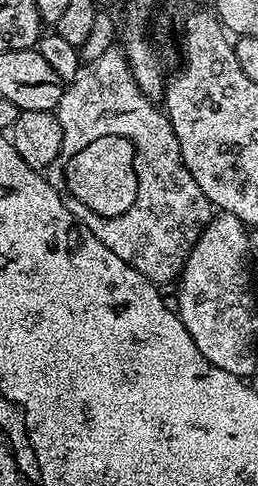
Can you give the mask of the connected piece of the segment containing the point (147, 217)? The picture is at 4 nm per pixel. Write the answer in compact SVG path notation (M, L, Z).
M112 46L100 54L100 58L89 61L79 72L75 80L69 81L62 89L62 97L56 109L56 115L62 127L62 146L66 150L82 148L96 138L105 135L126 136L134 144L135 170L138 175L139 186L136 200L132 206L120 214L119 217L101 217L93 213L88 206L76 199L69 201L70 213L83 224L116 258L124 258L144 278L153 284L165 286L173 285L179 279L190 256L178 256L178 248L186 248L186 232L190 232L190 177L188 166L184 166L184 158L180 154L180 142L176 142L176 134L172 130L165 111L158 108L153 99L145 96L140 86L134 80L130 63L126 61L125 51L121 47Z

